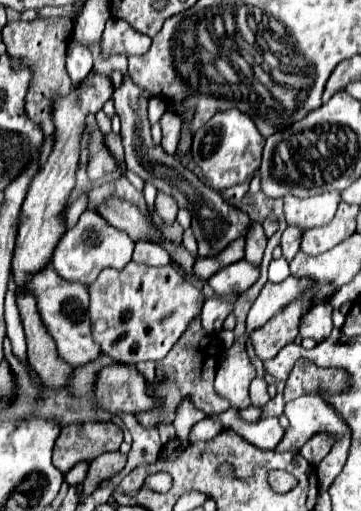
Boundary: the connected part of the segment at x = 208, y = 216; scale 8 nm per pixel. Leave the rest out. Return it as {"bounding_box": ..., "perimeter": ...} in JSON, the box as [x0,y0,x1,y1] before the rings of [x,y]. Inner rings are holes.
{"bounding_box":[112,74,250,256],"perimeter":[[[126,74],[122,80],[122,86],[114,90],[112,100],[116,114],[122,122],[122,144],[126,152],[126,168],[136,172],[142,180],[152,182],[158,190],[172,194],[180,208],[188,208],[192,212],[192,224],[194,234],[198,240],[198,256],[214,256],[220,254],[230,242],[234,242],[250,224],[248,214],[242,210],[236,210],[230,204],[224,204],[218,192],[206,188],[186,166],[182,166],[174,156],[166,156],[164,150],[152,142],[150,136],[150,122],[148,122],[148,100],[152,94],[148,90],[142,90],[132,82],[132,78]]]}

